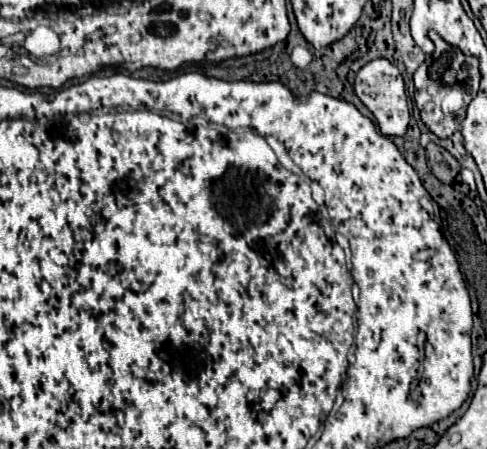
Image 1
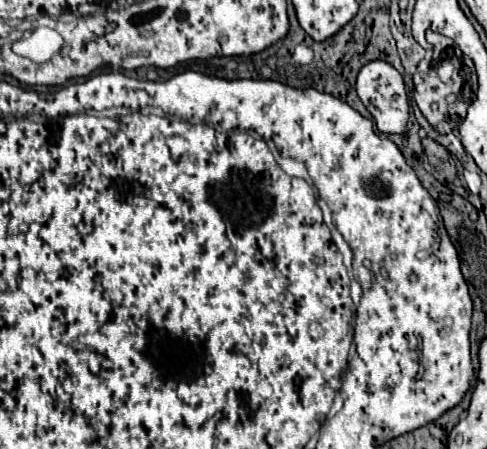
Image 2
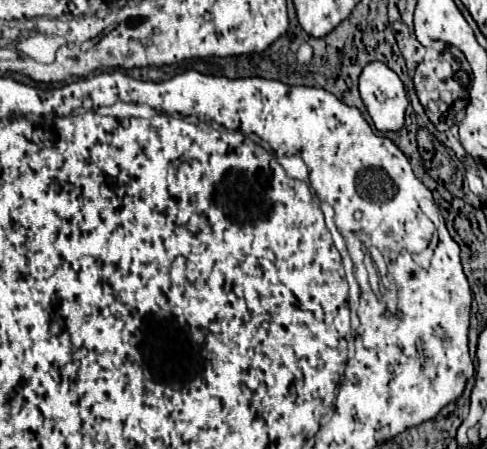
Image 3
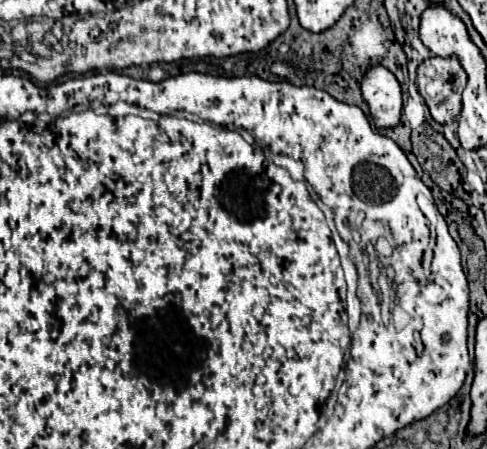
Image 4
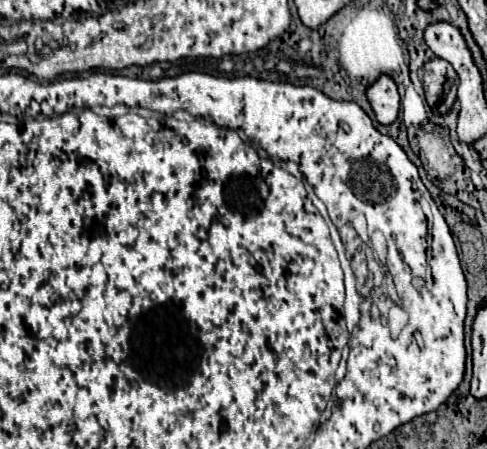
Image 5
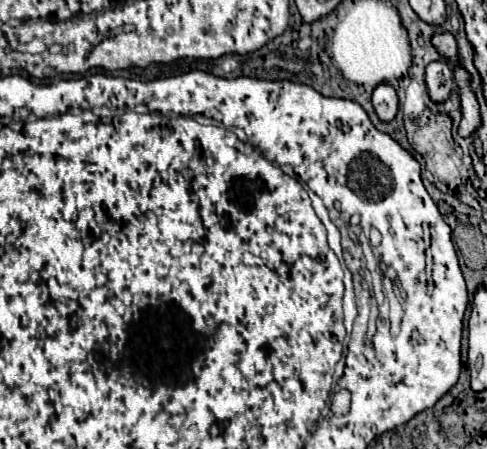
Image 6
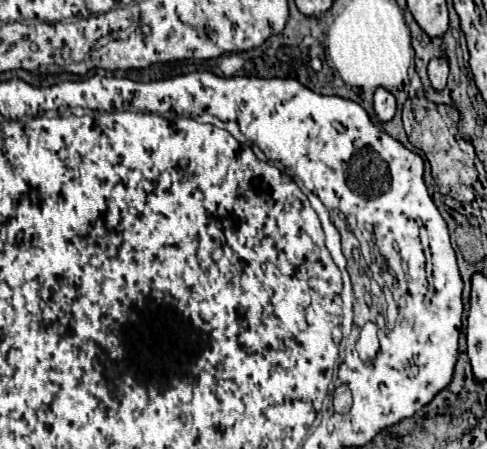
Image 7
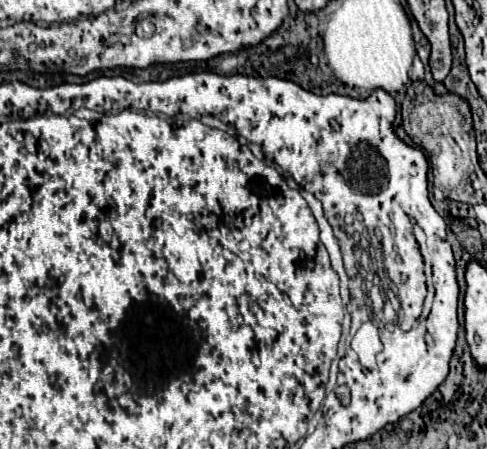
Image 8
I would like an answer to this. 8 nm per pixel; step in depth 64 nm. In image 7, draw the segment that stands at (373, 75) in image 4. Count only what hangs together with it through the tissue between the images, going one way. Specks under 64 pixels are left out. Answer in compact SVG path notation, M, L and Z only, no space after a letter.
M378 88L376 92L374 92L373 110L380 123L390 122L396 114L396 109L396 99L388 90Z

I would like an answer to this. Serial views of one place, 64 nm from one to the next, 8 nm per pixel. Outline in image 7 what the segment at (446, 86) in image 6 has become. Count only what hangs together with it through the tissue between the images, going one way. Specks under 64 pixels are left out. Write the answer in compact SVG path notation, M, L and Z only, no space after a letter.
M432 58L428 64L428 76L436 90L442 90L446 86L448 78L448 60L446 58Z

